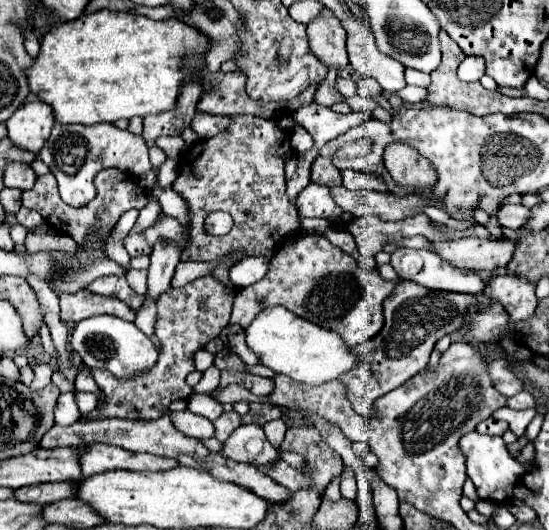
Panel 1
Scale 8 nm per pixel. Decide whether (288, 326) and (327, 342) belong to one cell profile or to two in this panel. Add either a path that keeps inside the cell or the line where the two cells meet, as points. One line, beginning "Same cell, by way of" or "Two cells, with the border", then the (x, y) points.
Same cell, by way of (301, 348)

